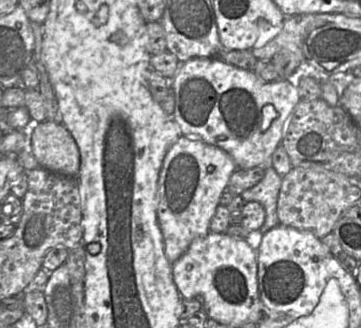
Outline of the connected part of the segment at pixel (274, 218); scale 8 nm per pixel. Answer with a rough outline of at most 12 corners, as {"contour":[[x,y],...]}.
{"contour":[[271,166],[260,182],[240,194],[264,207],[262,234],[279,225],[283,178]]}

